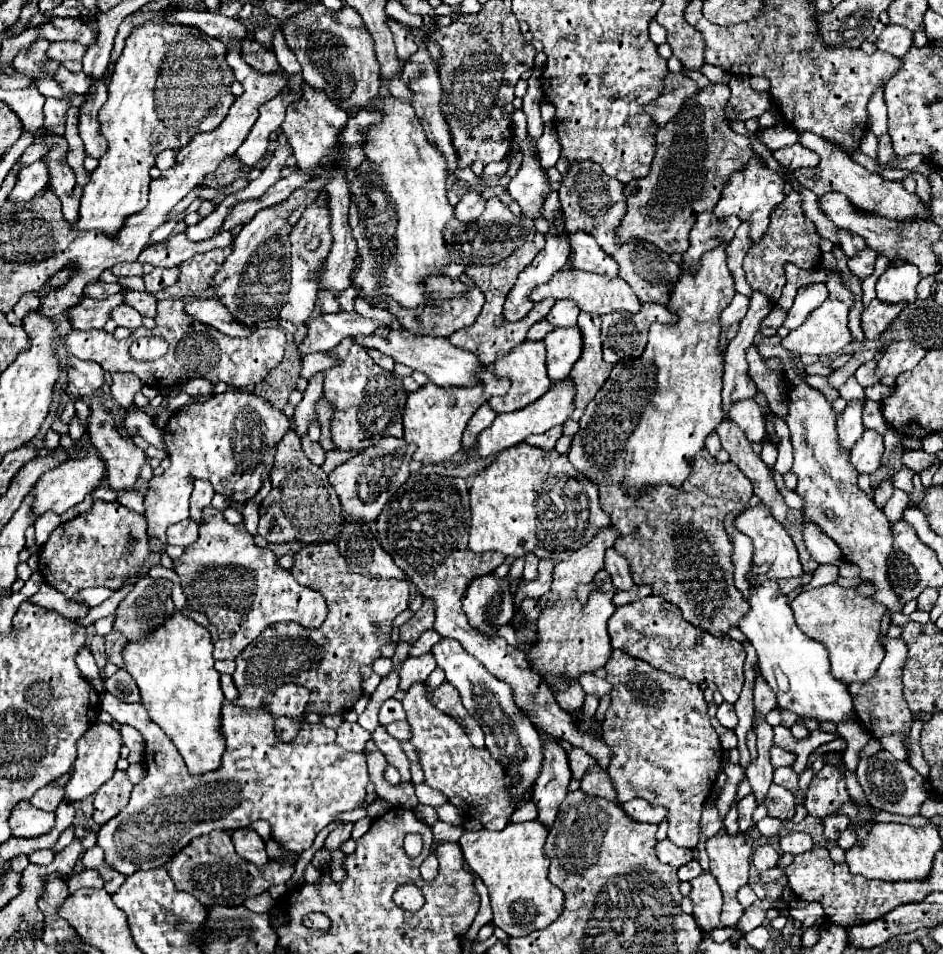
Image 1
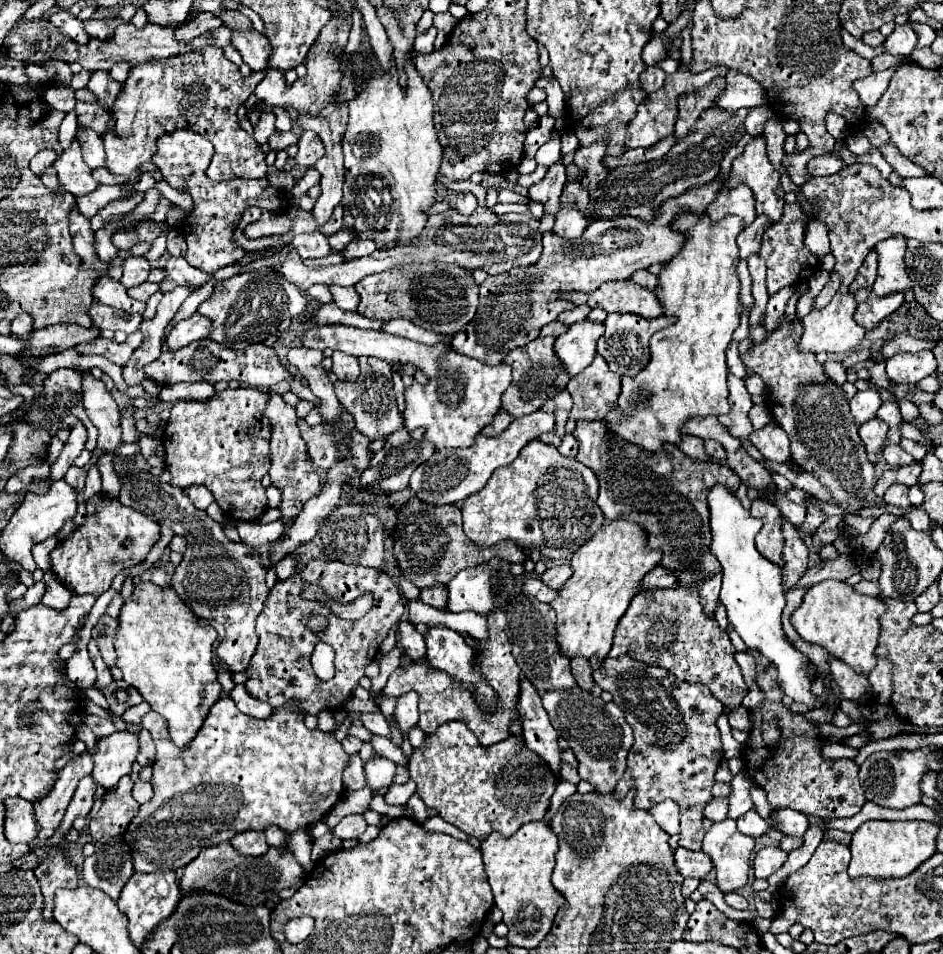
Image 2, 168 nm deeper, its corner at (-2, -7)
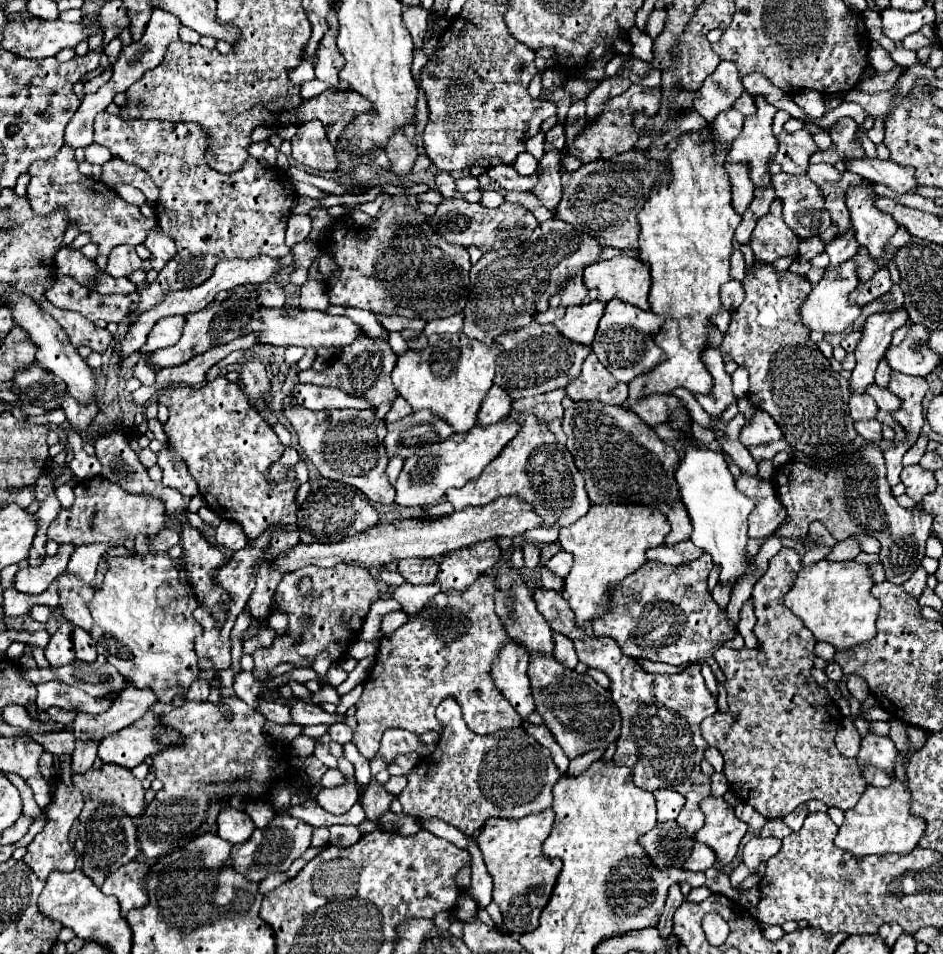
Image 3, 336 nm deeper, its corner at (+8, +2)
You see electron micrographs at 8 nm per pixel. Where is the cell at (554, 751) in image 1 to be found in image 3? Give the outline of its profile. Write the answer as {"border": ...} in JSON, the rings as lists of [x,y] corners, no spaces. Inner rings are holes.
{"border":[[[508,641],[494,661],[492,677],[494,685],[502,695],[510,701],[510,705],[518,711],[524,723],[530,723],[528,717],[534,713],[534,699],[530,695],[528,683],[528,651]]]}

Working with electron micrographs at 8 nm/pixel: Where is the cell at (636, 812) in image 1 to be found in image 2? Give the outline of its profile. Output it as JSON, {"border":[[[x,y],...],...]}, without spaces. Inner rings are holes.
{"border":[[[666,800],[666,802],[656,804],[652,808],[652,816],[654,816],[656,824],[660,824],[660,828],[664,832],[668,832],[670,836],[680,832],[680,806],[676,802]]]}

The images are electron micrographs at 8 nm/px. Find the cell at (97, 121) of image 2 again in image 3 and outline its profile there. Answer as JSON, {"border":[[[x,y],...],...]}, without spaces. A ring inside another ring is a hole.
{"border":[[[102,111],[102,115],[96,115],[94,121],[94,143],[100,143],[110,149],[110,153],[118,159],[124,159],[126,163],[132,163],[144,171],[148,171],[154,179],[154,183],[160,189],[160,199],[156,203],[156,217],[160,223],[160,229],[170,235],[176,243],[176,259],[164,267],[156,281],[150,283],[140,291],[140,301],[136,311],[132,311],[130,323],[150,307],[158,305],[170,291],[178,289],[190,289],[200,283],[204,283],[218,261],[222,259],[250,259],[256,255],[270,255],[270,257],[284,257],[288,255],[288,247],[284,243],[284,231],[290,217],[290,209],[294,203],[294,187],[288,175],[282,169],[264,169],[258,159],[250,157],[244,167],[236,173],[218,173],[212,167],[204,163],[204,149],[208,147],[206,137],[202,135],[202,129],[196,123],[172,123],[172,121],[126,121],[120,115],[110,115]]]}

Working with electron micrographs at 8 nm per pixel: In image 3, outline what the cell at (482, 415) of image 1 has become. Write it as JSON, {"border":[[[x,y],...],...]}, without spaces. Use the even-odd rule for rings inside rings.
{"border":[[[492,385],[492,389],[488,391],[482,407],[480,407],[480,413],[478,413],[478,425],[492,425],[492,423],[498,423],[500,419],[508,417],[512,413],[512,407],[510,407],[512,399],[496,385]]]}

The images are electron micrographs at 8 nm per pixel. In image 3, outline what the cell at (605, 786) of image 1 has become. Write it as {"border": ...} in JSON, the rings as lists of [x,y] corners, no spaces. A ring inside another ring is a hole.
{"border":[[[530,655],[528,677],[536,711],[542,715],[568,759],[576,759],[594,749],[606,749],[620,737],[618,707],[614,705],[610,691],[600,687],[588,673],[578,675],[548,655]]]}

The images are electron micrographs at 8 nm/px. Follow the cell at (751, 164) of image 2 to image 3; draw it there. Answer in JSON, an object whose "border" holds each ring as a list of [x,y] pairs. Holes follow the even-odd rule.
{"border":[[[756,97],[758,113],[744,119],[744,129],[738,139],[732,143],[728,151],[728,161],[746,163],[750,169],[750,179],[756,187],[770,185],[770,163],[774,159],[774,151],[778,141],[772,133],[772,119],[776,115],[776,107],[766,103],[764,97]]]}

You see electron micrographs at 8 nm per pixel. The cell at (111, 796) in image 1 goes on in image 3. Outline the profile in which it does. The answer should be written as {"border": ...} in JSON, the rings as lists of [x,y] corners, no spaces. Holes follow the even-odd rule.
{"border":[[[102,765],[100,769],[90,769],[82,777],[78,777],[78,773],[76,773],[76,775],[72,775],[72,779],[74,779],[74,785],[78,787],[78,791],[82,791],[82,797],[84,797],[84,809],[82,809],[80,817],[78,817],[82,823],[86,823],[88,817],[98,807],[104,807],[104,805],[114,805],[114,807],[122,809],[130,817],[138,817],[142,813],[142,807],[144,807],[144,787],[132,775],[132,771],[126,769],[126,767]]]}

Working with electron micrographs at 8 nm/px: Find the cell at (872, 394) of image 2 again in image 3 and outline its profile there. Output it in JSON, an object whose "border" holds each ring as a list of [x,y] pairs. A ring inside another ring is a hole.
{"border":[[[904,309],[894,313],[874,313],[866,319],[862,339],[856,347],[856,367],[850,377],[852,391],[866,393],[866,387],[874,385],[874,371],[884,357],[884,351],[892,343],[892,333],[908,321]]]}

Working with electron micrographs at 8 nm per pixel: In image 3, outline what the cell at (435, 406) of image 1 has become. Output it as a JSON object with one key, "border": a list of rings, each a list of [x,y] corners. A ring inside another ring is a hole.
{"border":[[[462,333],[432,335],[426,349],[418,353],[406,351],[402,357],[398,357],[392,371],[392,381],[398,393],[410,403],[412,411],[428,409],[442,421],[450,423],[454,433],[466,433],[478,421],[480,405],[492,387],[496,357],[500,351],[502,345],[498,343],[484,345],[476,339],[468,339]]]}

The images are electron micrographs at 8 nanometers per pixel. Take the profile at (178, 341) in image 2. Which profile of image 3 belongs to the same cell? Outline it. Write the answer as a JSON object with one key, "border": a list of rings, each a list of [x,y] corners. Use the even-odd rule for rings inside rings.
{"border":[[[182,315],[160,319],[160,321],[154,325],[154,329],[150,331],[148,341],[144,343],[144,347],[142,347],[140,351],[142,351],[142,353],[152,353],[152,351],[156,351],[156,349],[164,349],[164,347],[174,345],[174,343],[180,339],[180,335],[182,335],[184,323],[186,323],[186,317],[182,317]]]}

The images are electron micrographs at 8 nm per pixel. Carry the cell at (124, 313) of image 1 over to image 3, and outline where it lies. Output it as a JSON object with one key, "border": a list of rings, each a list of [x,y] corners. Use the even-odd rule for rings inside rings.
{"border":[[[58,275],[52,289],[46,291],[46,299],[58,309],[78,311],[90,321],[114,321],[120,323],[130,313],[130,297],[126,295],[100,295],[78,285],[68,275]]]}

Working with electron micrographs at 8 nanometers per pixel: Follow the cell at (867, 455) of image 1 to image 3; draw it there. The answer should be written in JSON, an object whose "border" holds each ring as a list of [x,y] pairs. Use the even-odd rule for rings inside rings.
{"border":[[[852,393],[852,397],[850,397],[850,417],[854,421],[876,419],[876,413],[878,413],[878,405],[874,403],[874,399],[870,395]]]}

